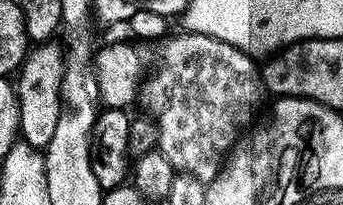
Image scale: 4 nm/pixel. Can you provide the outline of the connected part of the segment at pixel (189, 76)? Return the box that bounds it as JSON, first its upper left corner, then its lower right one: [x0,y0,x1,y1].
[139,31,263,185]

